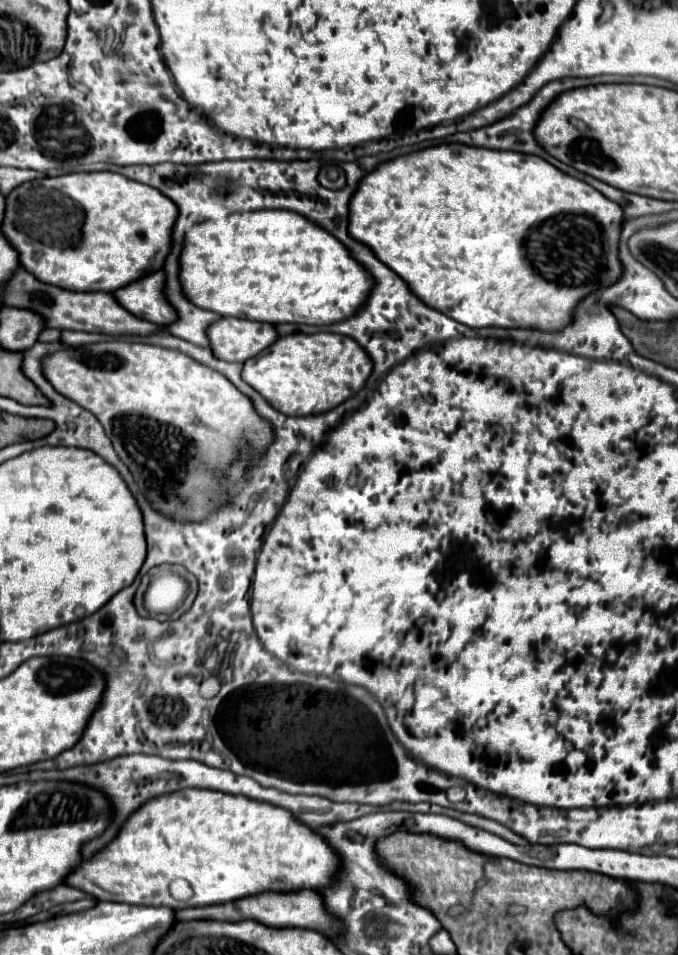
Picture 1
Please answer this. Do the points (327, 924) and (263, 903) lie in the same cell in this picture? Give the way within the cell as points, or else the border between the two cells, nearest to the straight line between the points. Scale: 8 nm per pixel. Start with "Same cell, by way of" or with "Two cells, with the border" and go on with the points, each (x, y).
Same cell, by way of (299, 901)

